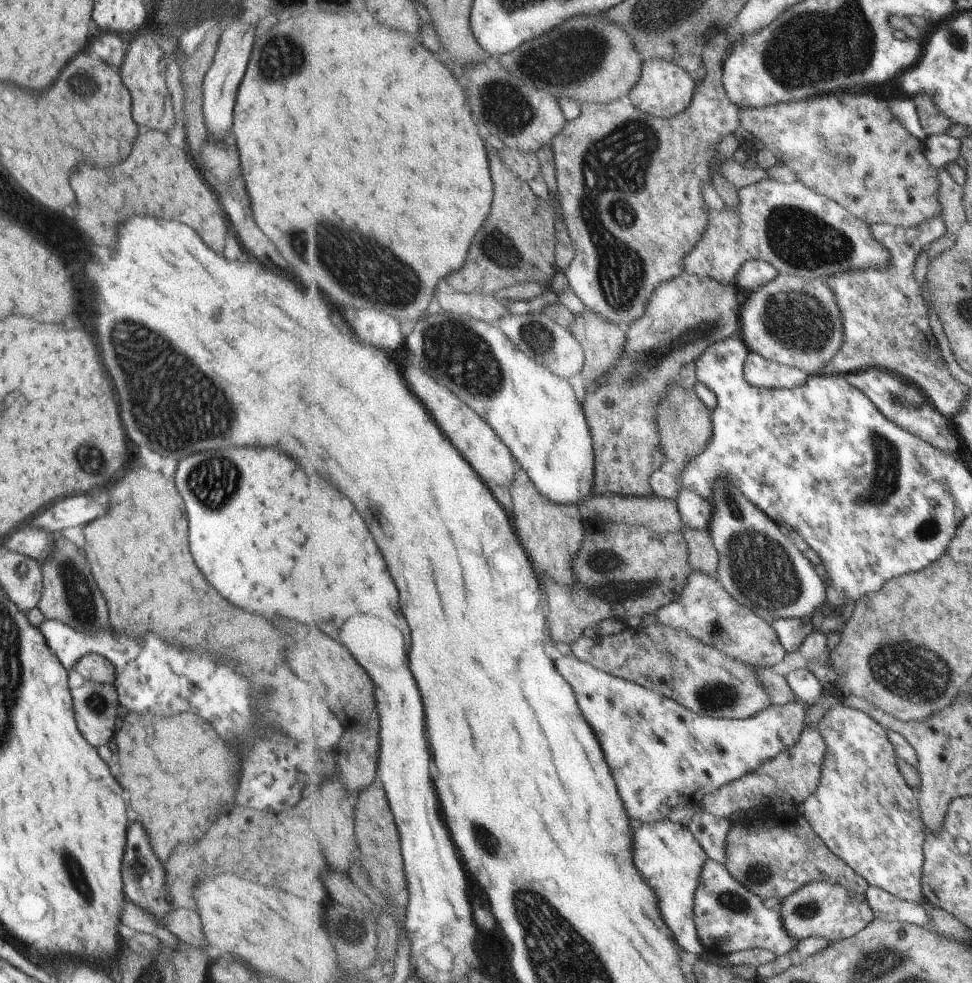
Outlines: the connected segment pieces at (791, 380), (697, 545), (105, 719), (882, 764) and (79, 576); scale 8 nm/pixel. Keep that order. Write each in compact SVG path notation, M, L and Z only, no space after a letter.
M749 351L747 380L760 389L794 389L802 387L810 376L797 367L769 360L762 354Z
M687 529L682 530L684 539L691 547L691 566L698 573L713 575L716 577L717 568L720 567L720 552L713 544L713 538L709 529Z
M84 680L79 687L71 690L71 702L73 702L77 728L79 732L83 732L83 738L87 738L87 744L91 744L93 748L99 748L114 736L119 719L117 717L118 698L113 684Z
M842 703L828 710L817 729L828 746L826 760L822 764L822 780L813 796L799 806L800 814L827 841L827 846L870 885L878 886L900 899L921 902L925 898L922 880L926 862L926 824L917 792L905 782L899 770L899 756L889 734L866 713Z
M57 535L50 556L41 563L42 589L36 607L44 620L59 621L80 633L106 633L110 630L104 596L96 587L81 549L62 535Z

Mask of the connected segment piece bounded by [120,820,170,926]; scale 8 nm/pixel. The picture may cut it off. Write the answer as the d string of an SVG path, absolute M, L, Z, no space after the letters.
M133 820L128 822L126 828L126 843L121 859L120 875L122 878L122 891L124 896L131 904L142 908L146 913L154 916L159 920L159 924L163 926L161 918L169 911L169 902L167 901L168 893L165 884L163 883L163 874L165 871L152 851L150 840L147 836L147 831L143 830L144 826L139 824L139 821Z

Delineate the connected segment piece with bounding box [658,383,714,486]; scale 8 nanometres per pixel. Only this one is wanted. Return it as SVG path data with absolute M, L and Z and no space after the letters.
M675 383L672 393L658 404L658 429L662 438L662 454L676 465L676 480L681 486L682 472L702 453L714 435L713 412L696 392L684 392L683 386Z

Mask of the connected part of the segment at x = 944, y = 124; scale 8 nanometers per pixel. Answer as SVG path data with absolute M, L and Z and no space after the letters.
M917 95L913 98L921 124L928 136L942 135L955 124L929 95Z

